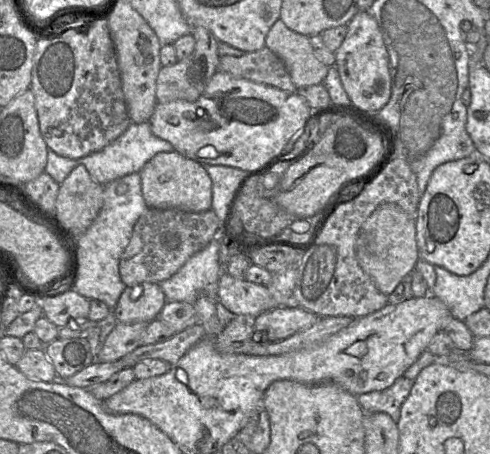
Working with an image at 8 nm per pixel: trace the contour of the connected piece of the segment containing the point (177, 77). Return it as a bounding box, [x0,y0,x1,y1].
[156,26,219,103]

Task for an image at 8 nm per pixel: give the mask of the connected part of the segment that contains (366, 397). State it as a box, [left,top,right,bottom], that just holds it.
[358,376,414,423]

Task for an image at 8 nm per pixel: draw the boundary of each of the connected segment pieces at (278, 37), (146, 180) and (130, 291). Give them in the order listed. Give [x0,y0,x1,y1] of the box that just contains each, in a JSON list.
[[265,19,329,89],[139,151,212,213],[113,282,166,324]]

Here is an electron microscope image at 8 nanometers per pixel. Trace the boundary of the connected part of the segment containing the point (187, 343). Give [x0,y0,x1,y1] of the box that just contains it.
[121,323,205,368]

